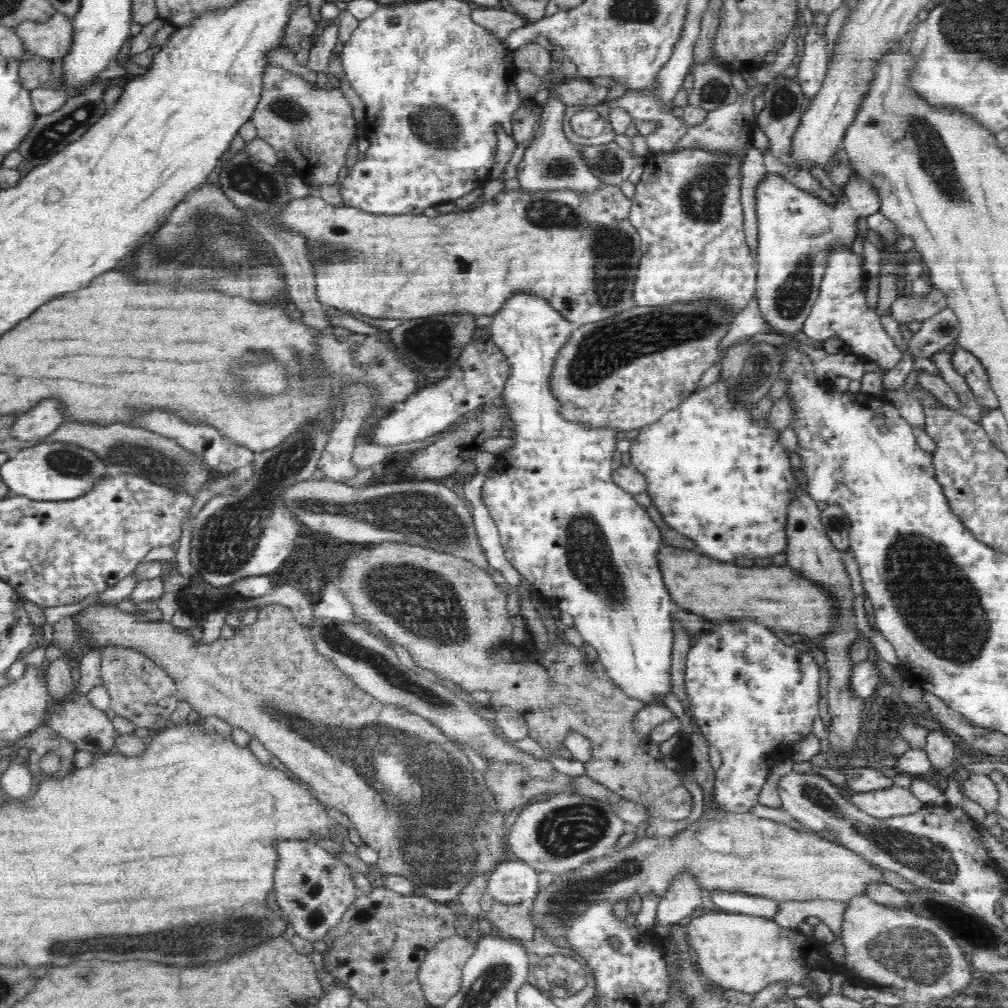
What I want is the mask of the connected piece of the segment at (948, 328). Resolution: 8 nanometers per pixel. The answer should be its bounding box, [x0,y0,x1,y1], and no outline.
[906,307,960,358]

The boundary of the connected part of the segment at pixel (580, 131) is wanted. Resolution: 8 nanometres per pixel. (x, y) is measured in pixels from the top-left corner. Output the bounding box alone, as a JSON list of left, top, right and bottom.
[563,103,616,147]

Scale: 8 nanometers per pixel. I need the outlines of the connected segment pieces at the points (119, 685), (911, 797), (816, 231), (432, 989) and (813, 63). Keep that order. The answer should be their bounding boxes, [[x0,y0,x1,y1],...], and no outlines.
[[100,646,179,734],[851,785,924,819],[756,173,881,338],[417,934,474,1007],[796,26,828,102]]

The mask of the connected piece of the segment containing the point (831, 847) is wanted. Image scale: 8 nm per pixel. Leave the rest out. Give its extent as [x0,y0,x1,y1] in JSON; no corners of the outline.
[531,627,886,940]

